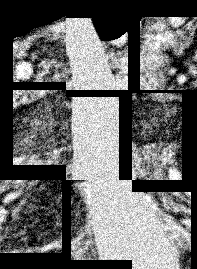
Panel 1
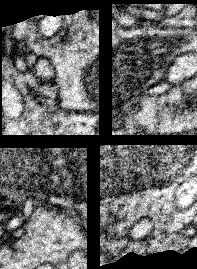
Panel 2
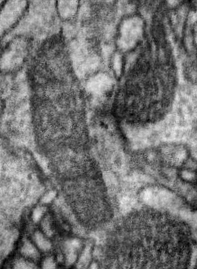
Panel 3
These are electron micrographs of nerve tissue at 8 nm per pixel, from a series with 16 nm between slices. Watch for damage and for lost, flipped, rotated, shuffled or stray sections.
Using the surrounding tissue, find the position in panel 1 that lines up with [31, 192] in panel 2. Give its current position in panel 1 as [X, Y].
[144, 100]

